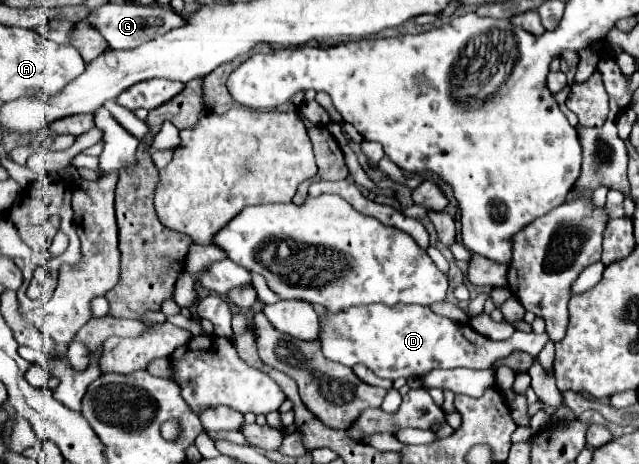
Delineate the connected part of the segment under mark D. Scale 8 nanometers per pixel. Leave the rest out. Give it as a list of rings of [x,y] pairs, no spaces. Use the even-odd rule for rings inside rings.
[[[355,305],[345,311],[331,313],[329,309],[325,315],[319,317],[319,341],[321,341],[321,351],[329,361],[341,363],[345,367],[353,367],[357,363],[363,363],[367,369],[371,369],[377,377],[395,381],[395,379],[407,379],[407,377],[423,377],[433,369],[455,369],[455,367],[469,367],[469,369],[489,369],[495,359],[507,357],[513,351],[523,351],[533,357],[539,355],[543,345],[549,341],[547,333],[535,335],[535,333],[521,333],[515,331],[507,341],[493,341],[487,339],[479,333],[473,331],[473,339],[463,333],[463,327],[453,323],[447,317],[435,315],[429,307],[423,305]]]

